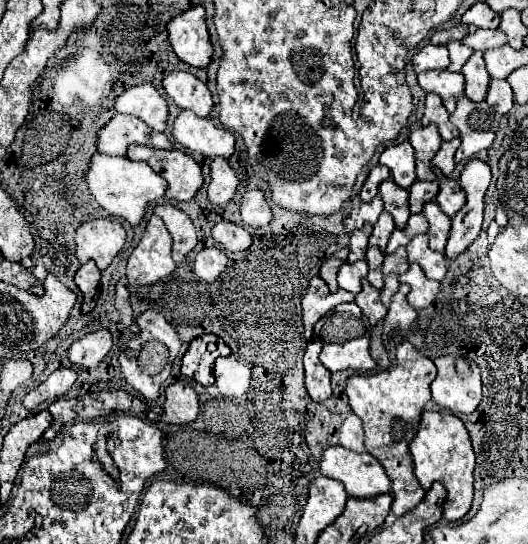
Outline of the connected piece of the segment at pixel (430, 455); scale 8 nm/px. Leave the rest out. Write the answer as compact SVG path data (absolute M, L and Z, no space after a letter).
M423 412L419 430L409 444L409 452L413 456L415 476L423 486L423 490L427 490L433 482L441 482L447 490L443 516L451 522L461 520L471 508L473 468L475 468L475 454L471 448L469 432L465 430L463 422L449 412Z

